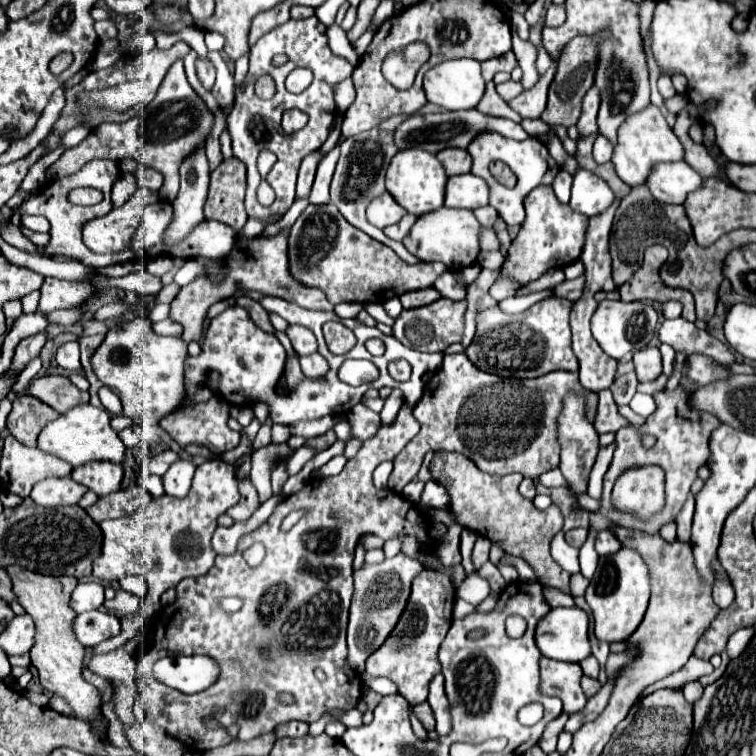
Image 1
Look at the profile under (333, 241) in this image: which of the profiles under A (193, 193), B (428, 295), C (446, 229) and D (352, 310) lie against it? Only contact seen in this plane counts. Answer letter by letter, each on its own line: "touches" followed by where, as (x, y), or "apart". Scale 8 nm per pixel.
A: apart
B: touches (415, 289)
C: touches (435, 261)
D: touches (352, 302)

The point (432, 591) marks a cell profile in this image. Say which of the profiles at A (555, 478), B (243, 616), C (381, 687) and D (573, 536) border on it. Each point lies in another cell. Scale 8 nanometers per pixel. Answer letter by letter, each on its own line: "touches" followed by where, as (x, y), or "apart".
A: apart
B: touches (433, 567)
C: touches (387, 678)
D: apart

